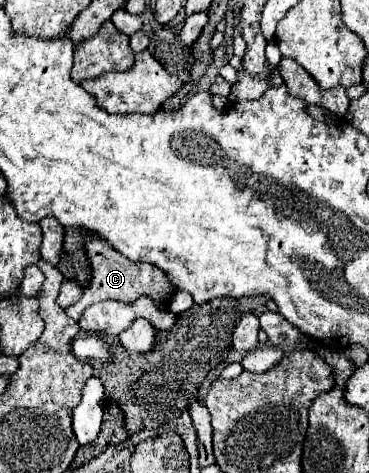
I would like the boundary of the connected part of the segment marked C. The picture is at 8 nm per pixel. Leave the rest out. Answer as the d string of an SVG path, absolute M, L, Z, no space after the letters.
M86 236L86 252L88 252L88 258L92 262L92 270L94 270L94 276L88 284L88 288L84 290L80 302L76 302L76 306L68 308L66 312L74 318L74 320L80 320L82 318L82 312L90 306L90 304L96 304L96 302L102 302L102 300L122 300L122 302L132 302L136 300L138 296L142 294L150 294L154 300L158 302L170 302L174 290L172 286L168 284L168 278L166 274L152 266L152 264L142 264L142 262L132 262L124 256L120 256L120 252L116 252L106 240L102 238L94 238L94 236Z

